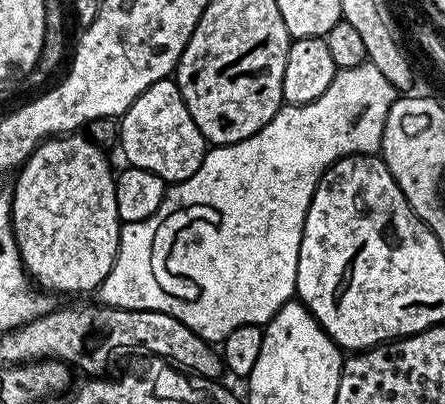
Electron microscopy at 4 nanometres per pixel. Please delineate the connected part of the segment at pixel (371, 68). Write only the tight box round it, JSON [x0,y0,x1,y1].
[99,62,398,342]

